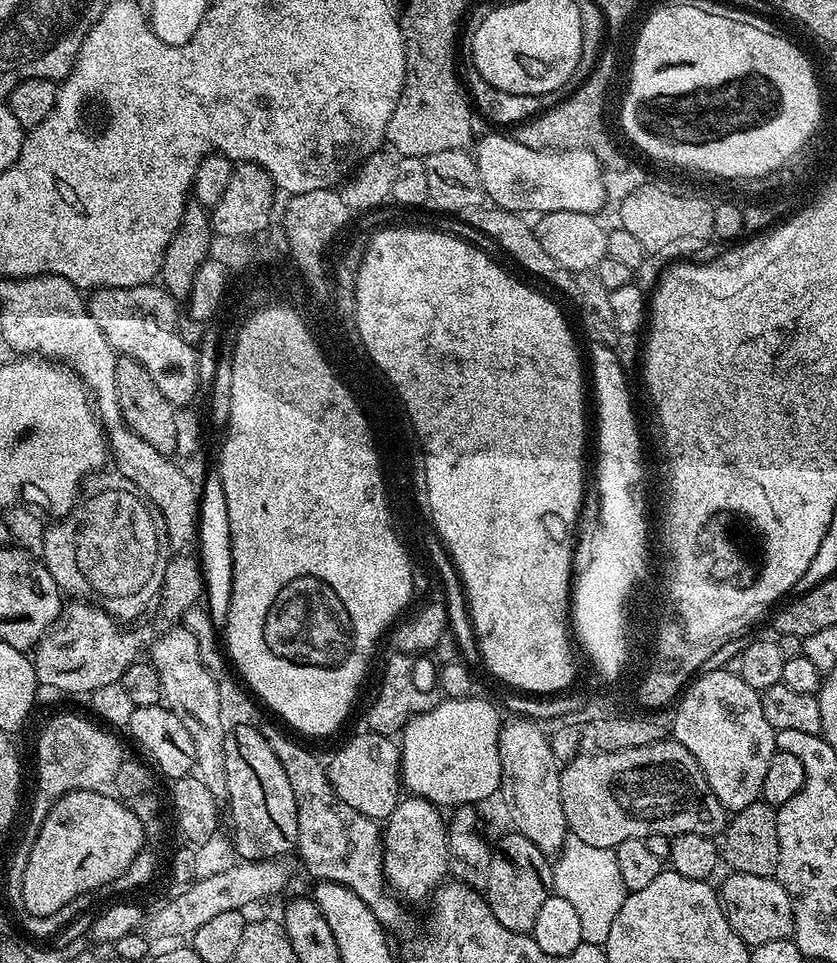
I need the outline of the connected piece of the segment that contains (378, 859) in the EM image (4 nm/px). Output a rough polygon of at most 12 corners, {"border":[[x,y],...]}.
{"border":[[263,729],[297,802],[299,863],[354,890],[392,930],[382,828],[332,789],[325,765]]}

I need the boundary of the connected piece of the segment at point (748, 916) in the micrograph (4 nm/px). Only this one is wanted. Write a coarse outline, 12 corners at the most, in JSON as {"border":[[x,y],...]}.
{"border":[[733,871],[720,905],[744,944],[789,939],[792,900],[772,876]]}

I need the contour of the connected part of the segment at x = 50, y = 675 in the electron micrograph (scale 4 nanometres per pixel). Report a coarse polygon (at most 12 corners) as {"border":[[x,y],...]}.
{"border":[[67,605],[36,645],[41,685],[90,694],[137,663],[103,609]]}

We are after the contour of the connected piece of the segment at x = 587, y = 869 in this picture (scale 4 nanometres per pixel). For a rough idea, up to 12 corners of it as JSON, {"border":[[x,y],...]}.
{"border":[[563,841],[550,878],[583,943],[602,946],[626,895],[615,851]]}

